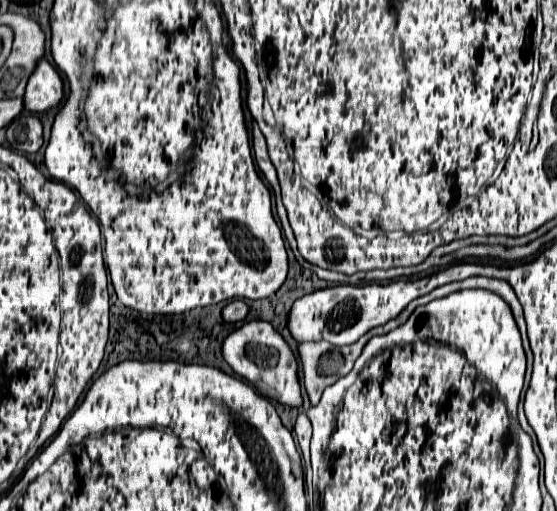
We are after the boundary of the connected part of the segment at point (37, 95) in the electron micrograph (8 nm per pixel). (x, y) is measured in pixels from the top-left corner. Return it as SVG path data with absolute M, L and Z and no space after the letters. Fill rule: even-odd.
M41 59L35 67L35 73L31 73L27 81L27 89L23 95L23 107L33 113L41 113L49 107L59 105L63 97L63 81L55 67Z

